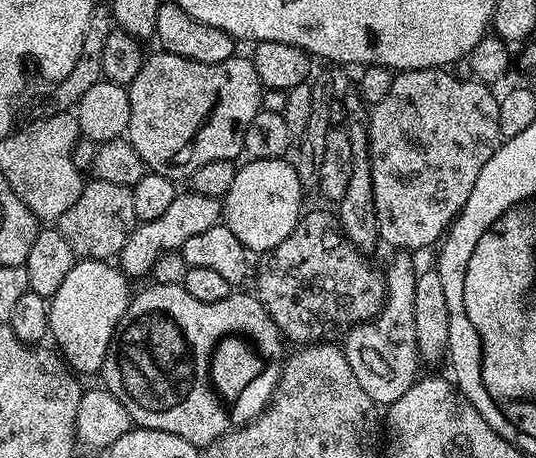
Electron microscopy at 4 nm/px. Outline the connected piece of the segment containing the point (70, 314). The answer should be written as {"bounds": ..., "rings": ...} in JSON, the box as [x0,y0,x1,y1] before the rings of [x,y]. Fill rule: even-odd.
{"bounds":[48,259,130,374],"rings":[[[77,259],[76,265],[66,274],[62,286],[50,297],[48,306],[48,330],[51,339],[56,339],[55,347],[64,363],[77,374],[83,372],[99,373],[104,367],[104,359],[112,336],[120,324],[120,319],[126,314],[130,291],[128,292],[129,277],[120,271],[115,263],[106,260]]]}

